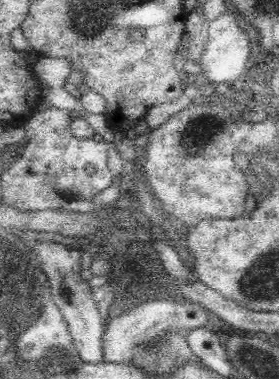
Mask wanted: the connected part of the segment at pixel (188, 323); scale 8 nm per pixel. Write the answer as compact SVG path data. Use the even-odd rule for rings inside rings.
M156 299L155 301L144 301L136 304L136 307L124 311L122 315L111 319L110 324L105 327L102 341L102 357L104 362L118 363L130 361L131 357L142 347L162 333L176 328L176 330L194 330L215 324L214 316L200 304L185 301L184 299Z

